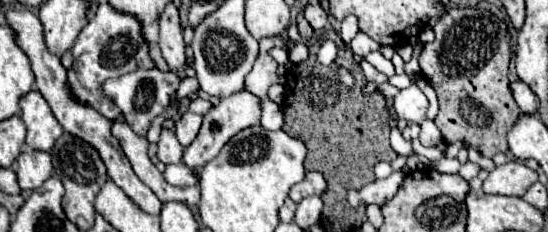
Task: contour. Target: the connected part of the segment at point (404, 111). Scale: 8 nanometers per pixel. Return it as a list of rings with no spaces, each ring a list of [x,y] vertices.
[[[405,67],[404,70],[410,76],[412,85],[406,89],[400,89],[400,93],[394,97],[394,111],[402,121],[422,123],[426,119],[428,99],[416,85],[416,80],[421,74],[420,67]]]

